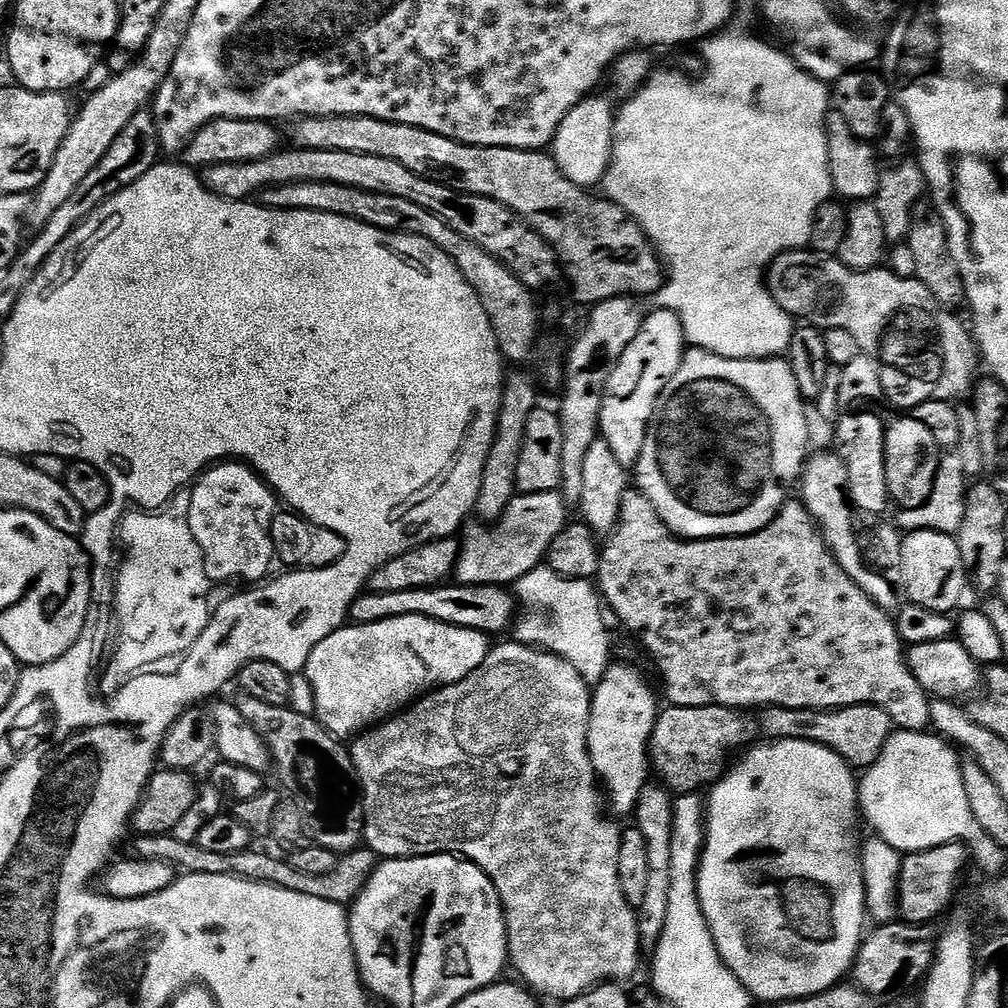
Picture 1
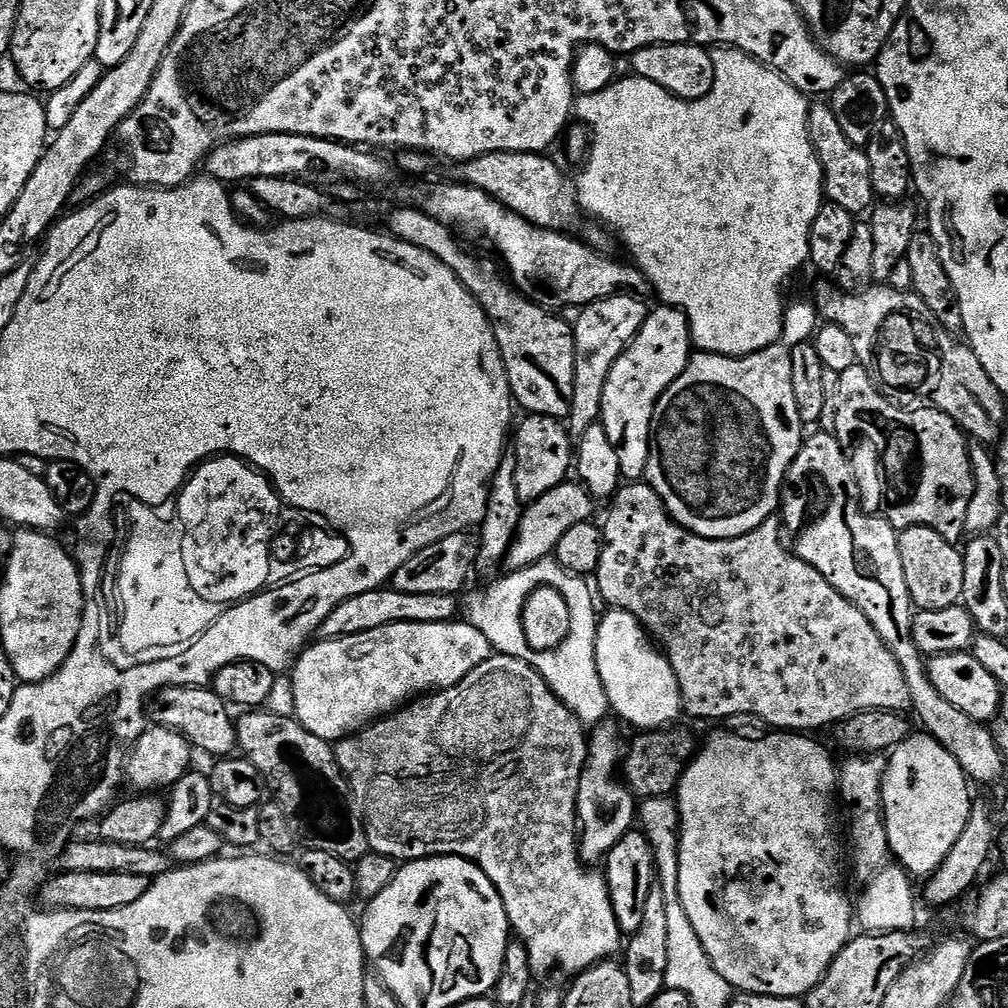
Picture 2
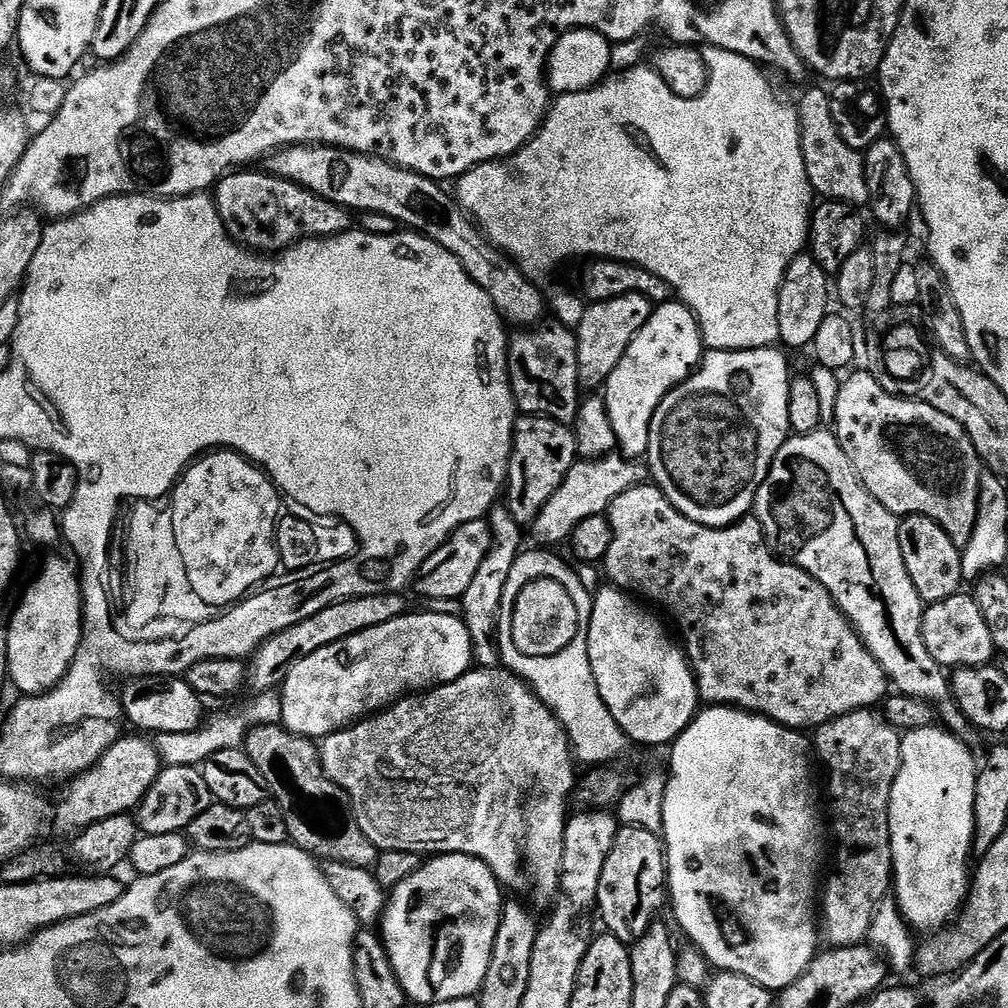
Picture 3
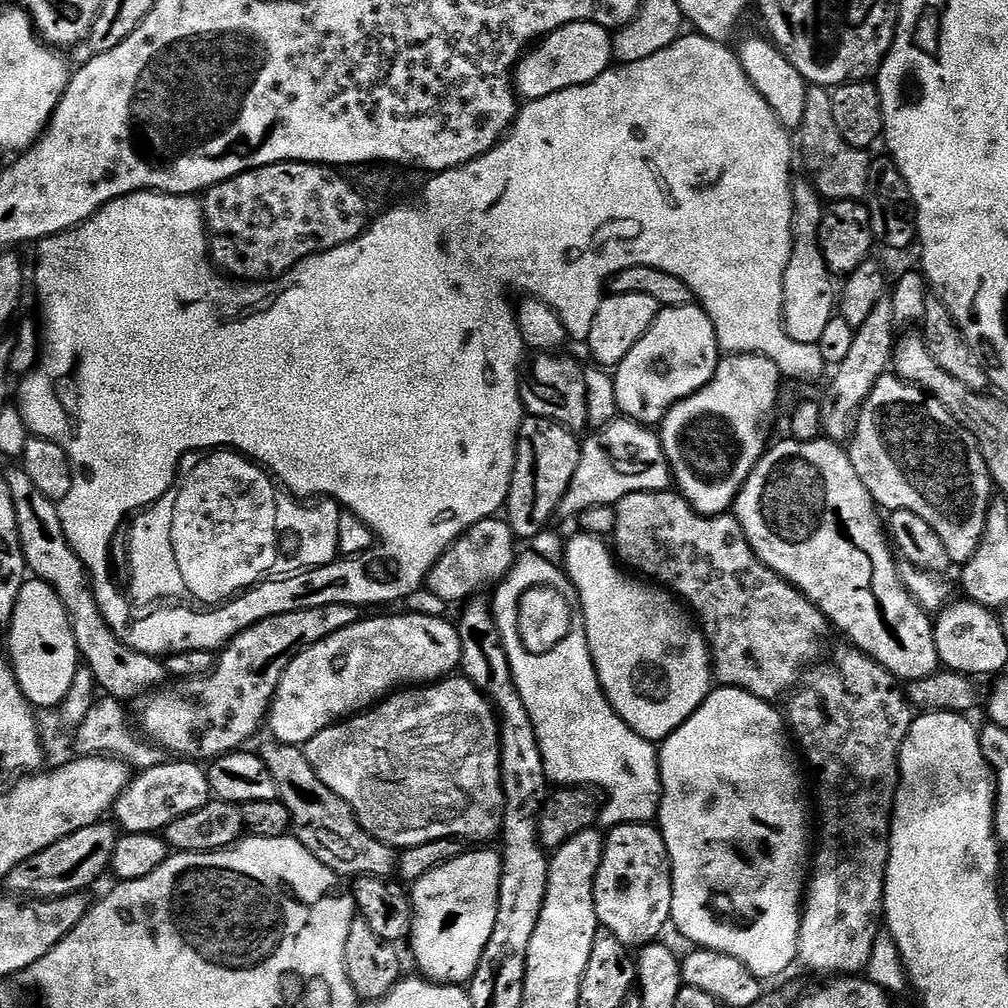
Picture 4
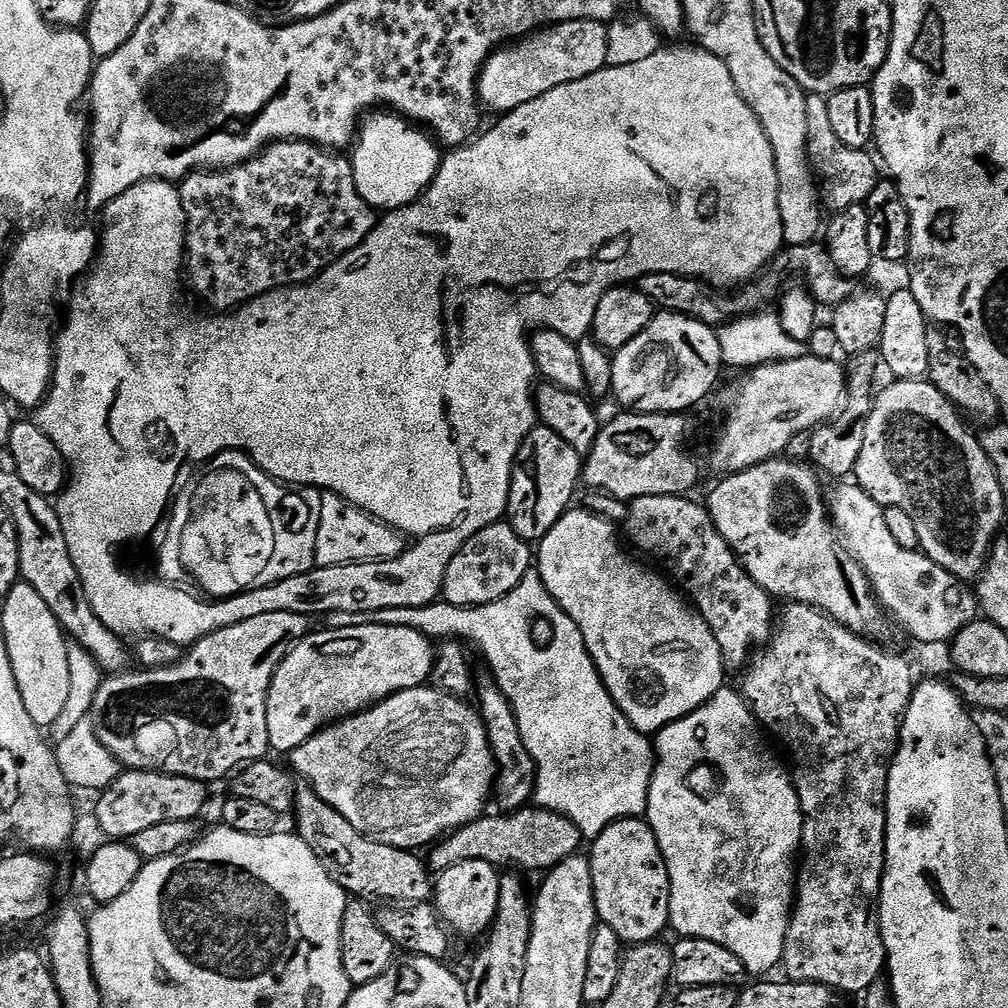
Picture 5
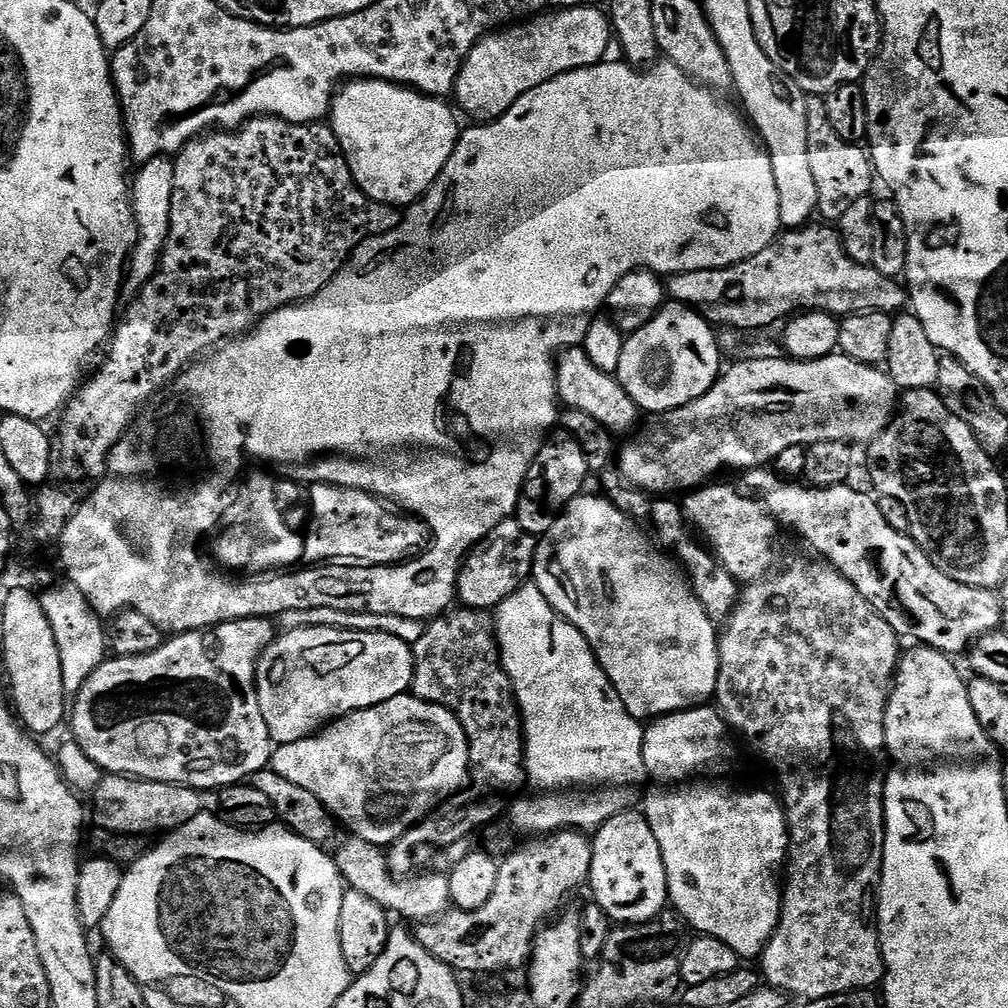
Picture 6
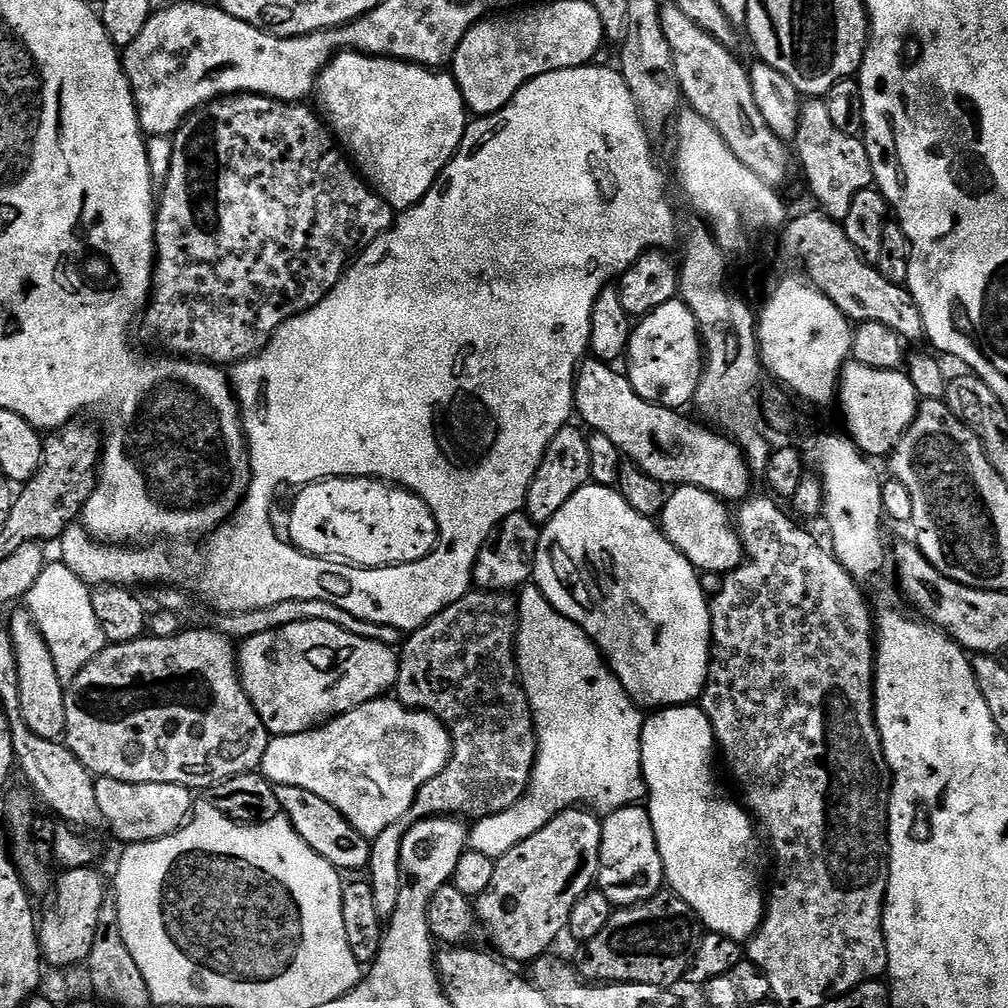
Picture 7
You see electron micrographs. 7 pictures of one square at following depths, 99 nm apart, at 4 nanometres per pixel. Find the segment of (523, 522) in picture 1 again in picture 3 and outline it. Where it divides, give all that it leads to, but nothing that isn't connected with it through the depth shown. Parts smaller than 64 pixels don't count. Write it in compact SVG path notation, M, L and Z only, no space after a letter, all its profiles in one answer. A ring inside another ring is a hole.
M623 454L603 456L600 460L577 459L572 469L566 474L562 486L542 506L538 518L530 526L530 532L536 535L537 545L556 546L569 539L572 531L578 526L578 522L584 521L591 516L603 516L609 506L627 488L635 488L636 485L645 483L650 473L643 463L630 460Z

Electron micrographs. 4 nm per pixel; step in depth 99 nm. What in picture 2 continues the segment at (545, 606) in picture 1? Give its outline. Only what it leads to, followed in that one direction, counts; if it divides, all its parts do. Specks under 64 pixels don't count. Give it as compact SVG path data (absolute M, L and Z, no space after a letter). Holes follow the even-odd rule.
M518 568L507 573L509 576L499 577L500 585L496 588L496 597L492 604L484 608L484 613L478 619L479 628L484 631L486 638L492 643L493 649L497 653L505 656L516 657L522 662L526 662L535 669L536 672L544 676L544 681L552 687L552 692L563 702L563 704L576 713L576 717L585 726L595 726L609 715L608 695L604 689L604 683L598 672L597 666L597 623L598 611L594 606L596 598L591 585L585 580L581 584L576 584L576 577L568 580L560 580L560 588L564 588L564 596L568 596L568 604L572 604L572 633L566 630L566 638L552 652L539 650L530 646L525 631L525 611L527 606L522 606L524 596L528 594L526 590L532 590L532 584L528 578L536 578L536 570L528 568Z

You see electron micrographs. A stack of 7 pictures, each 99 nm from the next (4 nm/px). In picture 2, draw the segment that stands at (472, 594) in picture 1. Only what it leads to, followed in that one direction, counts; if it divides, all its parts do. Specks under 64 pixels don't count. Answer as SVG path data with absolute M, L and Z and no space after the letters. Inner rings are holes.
M391 586L375 588L366 594L354 594L354 598L346 598L320 624L318 636L320 640L337 640L343 636L362 634L370 630L378 630L382 626L390 626L398 622L418 622L419 624L443 624L457 619L455 595L446 594L406 594L398 592Z

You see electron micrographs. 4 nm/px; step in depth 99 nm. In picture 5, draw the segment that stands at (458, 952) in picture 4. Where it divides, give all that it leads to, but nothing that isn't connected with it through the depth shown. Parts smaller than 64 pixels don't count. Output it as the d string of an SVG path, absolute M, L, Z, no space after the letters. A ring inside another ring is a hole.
M477 860L450 866L450 870L439 873L434 880L434 907L441 920L453 933L461 932L464 936L487 933L498 910L500 878L497 865Z

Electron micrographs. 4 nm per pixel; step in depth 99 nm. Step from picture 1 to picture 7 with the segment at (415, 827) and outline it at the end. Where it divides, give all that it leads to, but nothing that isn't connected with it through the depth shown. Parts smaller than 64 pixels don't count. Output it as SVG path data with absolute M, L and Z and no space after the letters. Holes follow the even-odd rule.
M381 698L366 702L349 712L343 712L340 716L334 716L327 724L321 724L320 727L313 728L310 732L290 734L289 736L272 736L266 746L266 754L262 758L259 771L267 780L272 781L273 785L298 786L302 790L310 790L310 794L318 794L318 798L322 798L335 812L340 813L358 834L375 838L378 834L382 834L382 830L386 830L386 826L394 826L394 822L398 822L398 818L402 818L402 814L406 814L406 810L410 810L410 806L422 790L422 786L426 786L434 777L442 774L442 770L448 765L451 756L452 739L448 737L448 729L444 727L438 717L432 715L431 712L417 712L414 708L407 708L405 704L401 704L395 698Z

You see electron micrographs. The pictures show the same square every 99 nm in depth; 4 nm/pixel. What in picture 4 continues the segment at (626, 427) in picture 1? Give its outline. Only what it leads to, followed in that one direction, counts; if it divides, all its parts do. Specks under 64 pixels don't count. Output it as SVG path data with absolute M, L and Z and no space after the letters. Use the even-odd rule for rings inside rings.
M695 303L687 304L681 308L661 308L654 318L650 330L642 334L642 338L626 354L614 372L616 382L616 401L620 407L619 415L629 420L637 420L640 424L649 426L659 425L665 414L675 406L679 400L685 400L690 394L702 390L706 382L710 382L716 373L716 366L722 353L716 343L716 331L710 317L704 309Z

